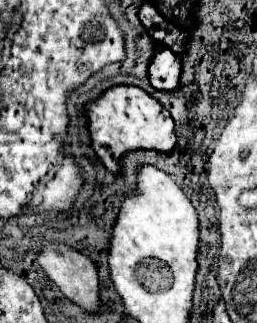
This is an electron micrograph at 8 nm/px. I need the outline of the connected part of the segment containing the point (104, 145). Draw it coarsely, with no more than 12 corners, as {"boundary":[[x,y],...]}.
{"boundary":[[137,86],[87,102],[91,148],[111,172],[127,150],[171,152],[171,114]]}

